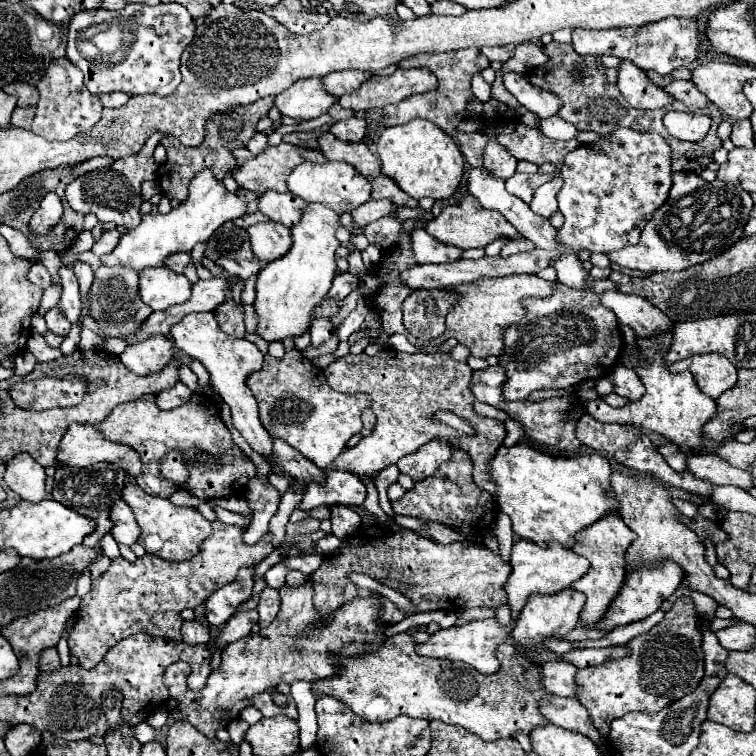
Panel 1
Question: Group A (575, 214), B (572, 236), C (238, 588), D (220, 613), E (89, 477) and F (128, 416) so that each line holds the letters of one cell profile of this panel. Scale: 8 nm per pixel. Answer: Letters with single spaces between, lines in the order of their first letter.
A B
C D
E
F

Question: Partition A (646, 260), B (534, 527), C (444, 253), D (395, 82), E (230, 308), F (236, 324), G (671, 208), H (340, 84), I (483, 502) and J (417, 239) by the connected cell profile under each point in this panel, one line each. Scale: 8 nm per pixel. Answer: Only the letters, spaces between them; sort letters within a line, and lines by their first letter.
A G
B
C J
D
E F
H
I

